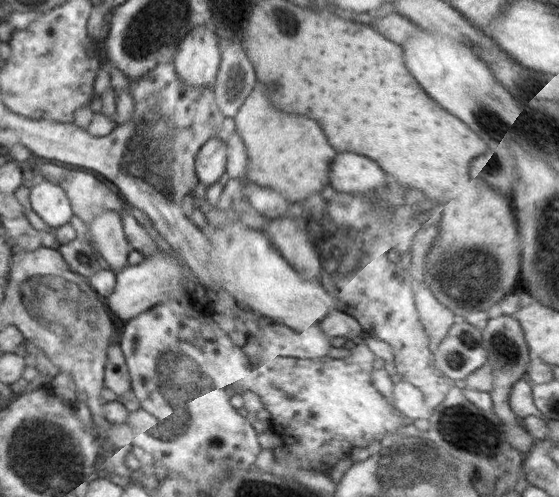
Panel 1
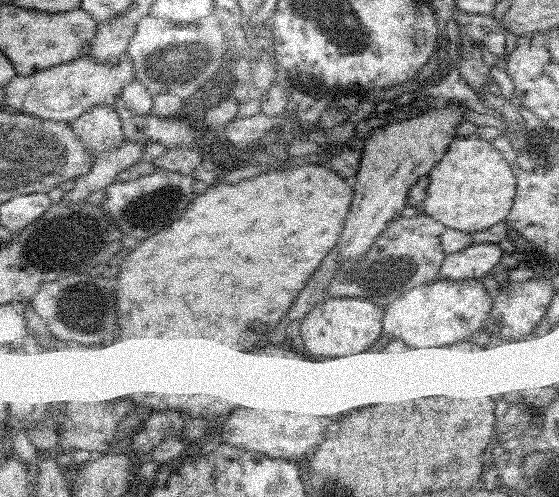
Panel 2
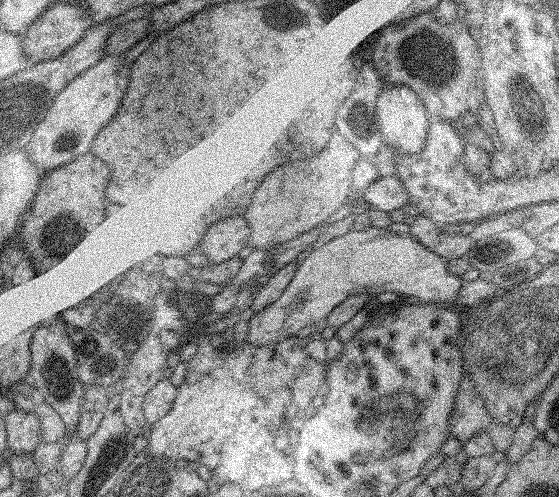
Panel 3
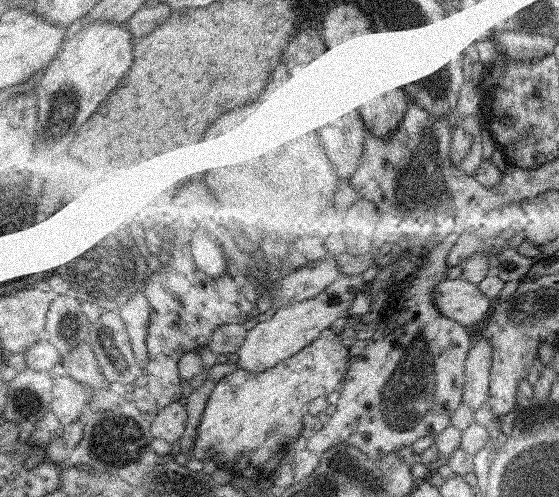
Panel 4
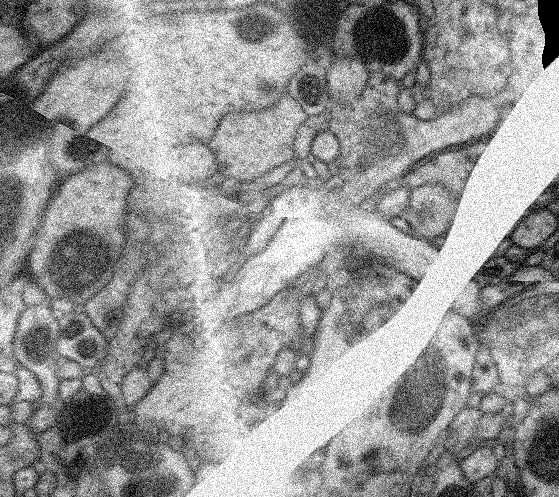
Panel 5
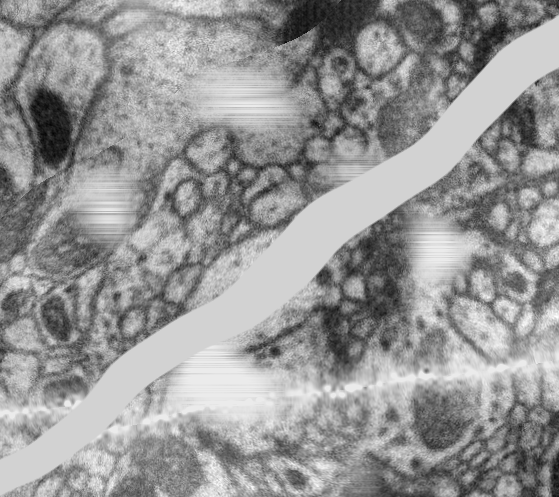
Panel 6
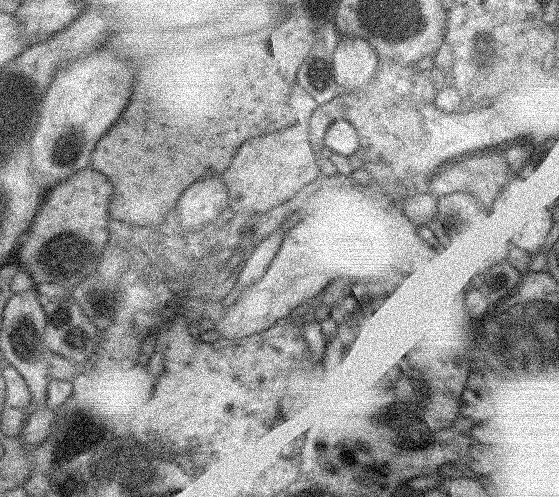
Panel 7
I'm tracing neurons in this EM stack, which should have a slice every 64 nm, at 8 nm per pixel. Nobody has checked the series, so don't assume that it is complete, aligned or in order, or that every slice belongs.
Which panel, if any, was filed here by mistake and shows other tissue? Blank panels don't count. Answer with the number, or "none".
2

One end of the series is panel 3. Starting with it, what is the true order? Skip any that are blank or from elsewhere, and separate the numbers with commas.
3, 7, 5, 1, 4, 6

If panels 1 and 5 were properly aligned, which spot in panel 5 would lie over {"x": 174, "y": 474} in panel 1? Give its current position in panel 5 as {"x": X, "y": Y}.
{"x": 411, "y": 470}

